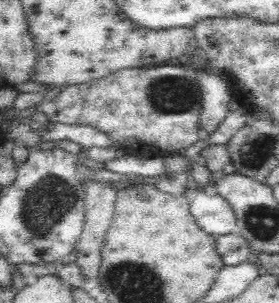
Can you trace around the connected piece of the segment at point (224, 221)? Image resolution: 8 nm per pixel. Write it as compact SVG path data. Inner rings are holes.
M201 188L200 193L190 196L192 211L200 227L210 235L238 233L236 214L228 200L214 191ZM196 197L196 199L195 199Z

